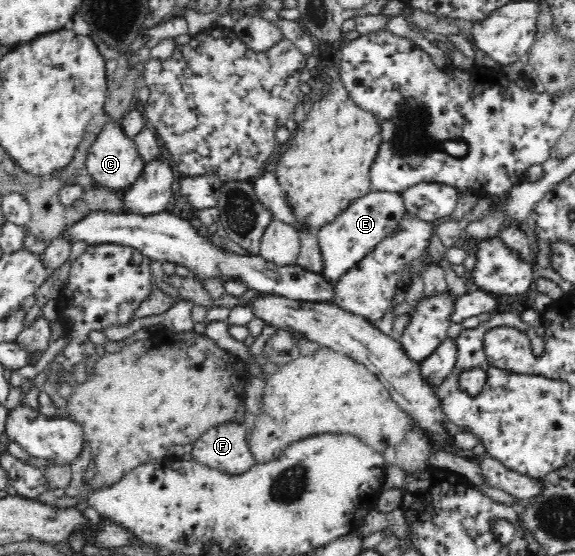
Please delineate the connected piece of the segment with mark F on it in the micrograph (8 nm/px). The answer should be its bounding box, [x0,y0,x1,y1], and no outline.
[187,422,257,475]

